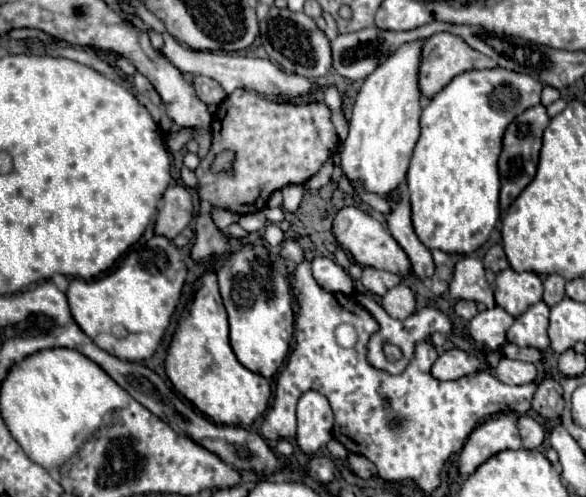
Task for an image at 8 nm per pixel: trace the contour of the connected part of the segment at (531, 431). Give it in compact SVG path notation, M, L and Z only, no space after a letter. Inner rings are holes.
M519 415L517 427L519 427L519 433L521 433L525 449L541 447L543 439L545 439L545 429L531 415Z

